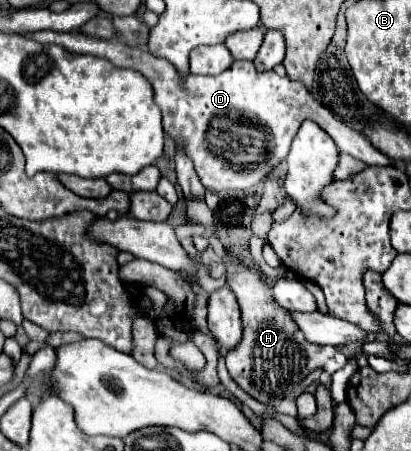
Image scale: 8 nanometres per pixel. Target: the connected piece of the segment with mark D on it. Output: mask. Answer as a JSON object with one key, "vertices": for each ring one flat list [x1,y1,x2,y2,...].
{"vertices":[[28,33,26,37,38,43,62,43,68,51,90,53,106,57,112,65,134,69,142,73,152,89,154,101,162,111,164,131,170,133,176,143,182,143,194,161,196,173,202,185,210,191,248,191,266,179,270,169,278,167,288,155,290,143,304,119,312,119,334,139,340,153,348,153,366,165,386,167,394,161,380,153,358,131,338,121,326,107,322,107,308,89,288,77,280,77,274,71,258,73,252,61,234,61,230,69,218,77,188,75,186,81,174,73,170,61,150,55,146,49,132,49,122,43,112,43,82,33]]}

